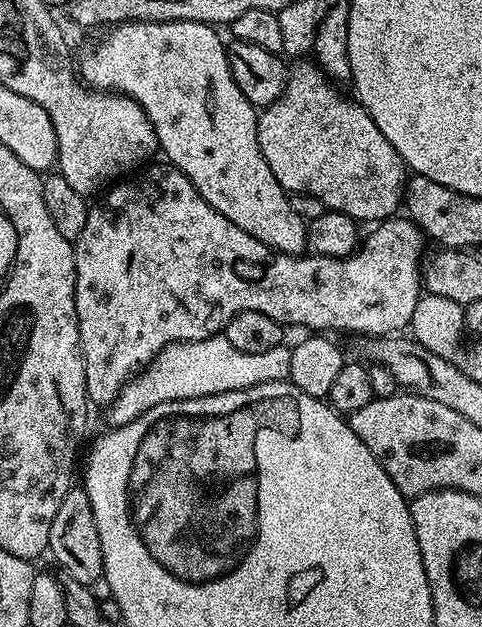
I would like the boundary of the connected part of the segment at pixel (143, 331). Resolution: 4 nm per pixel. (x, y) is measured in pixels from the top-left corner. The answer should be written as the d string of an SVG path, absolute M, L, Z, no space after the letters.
M161 162L155 168L147 167L142 176L142 184L130 184L127 188L111 187L105 193L102 204L89 205L84 230L80 230L77 240L73 241L74 265L76 266L76 314L78 315L78 329L82 343L82 357L86 367L86 398L91 405L103 404L109 406L114 403L118 392L130 380L133 380L143 369L149 367L169 344L187 344L193 340L207 340L209 336L219 335L225 329L226 323L236 314L244 310L256 310L260 314L268 314L278 324L289 326L295 324L298 328L310 328L314 334L335 334L334 332L359 332L369 338L386 338L397 328L405 329L412 318L412 310L416 310L416 302L420 295L420 261L422 256L422 232L409 218L391 218L381 221L378 228L370 237L361 241L360 247L348 256L315 256L313 254L291 254L275 252L264 242L252 238L240 226L228 222L224 214L217 212L210 203L194 188L194 183L178 168L169 163Z

